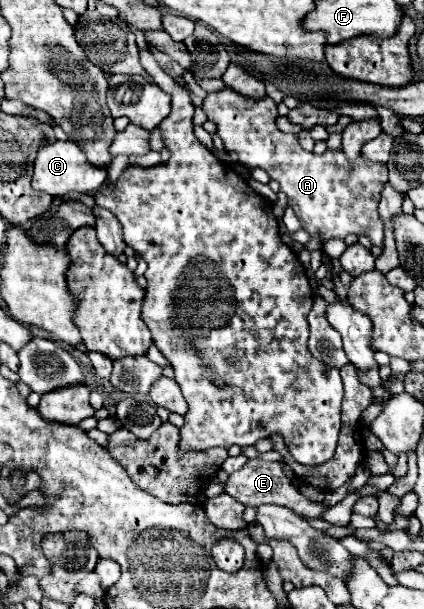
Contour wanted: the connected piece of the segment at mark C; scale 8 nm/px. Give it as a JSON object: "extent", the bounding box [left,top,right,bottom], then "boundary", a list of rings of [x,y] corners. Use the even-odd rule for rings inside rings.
{"extent":[32,140,106,196],"boundary":[[[56,140],[52,144],[40,146],[40,152],[34,160],[32,172],[32,188],[48,192],[50,196],[68,194],[68,192],[98,192],[106,182],[106,168],[96,168],[92,162],[86,160],[84,152],[72,140]]]}

